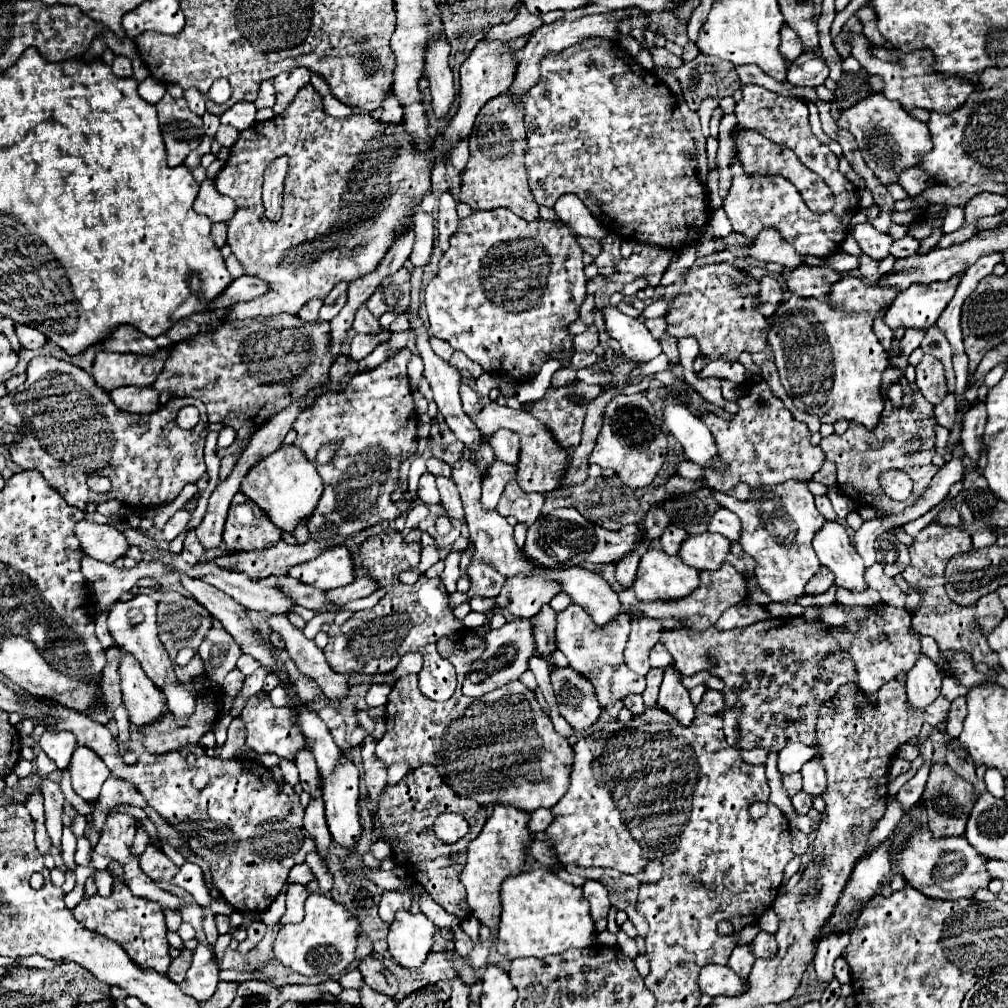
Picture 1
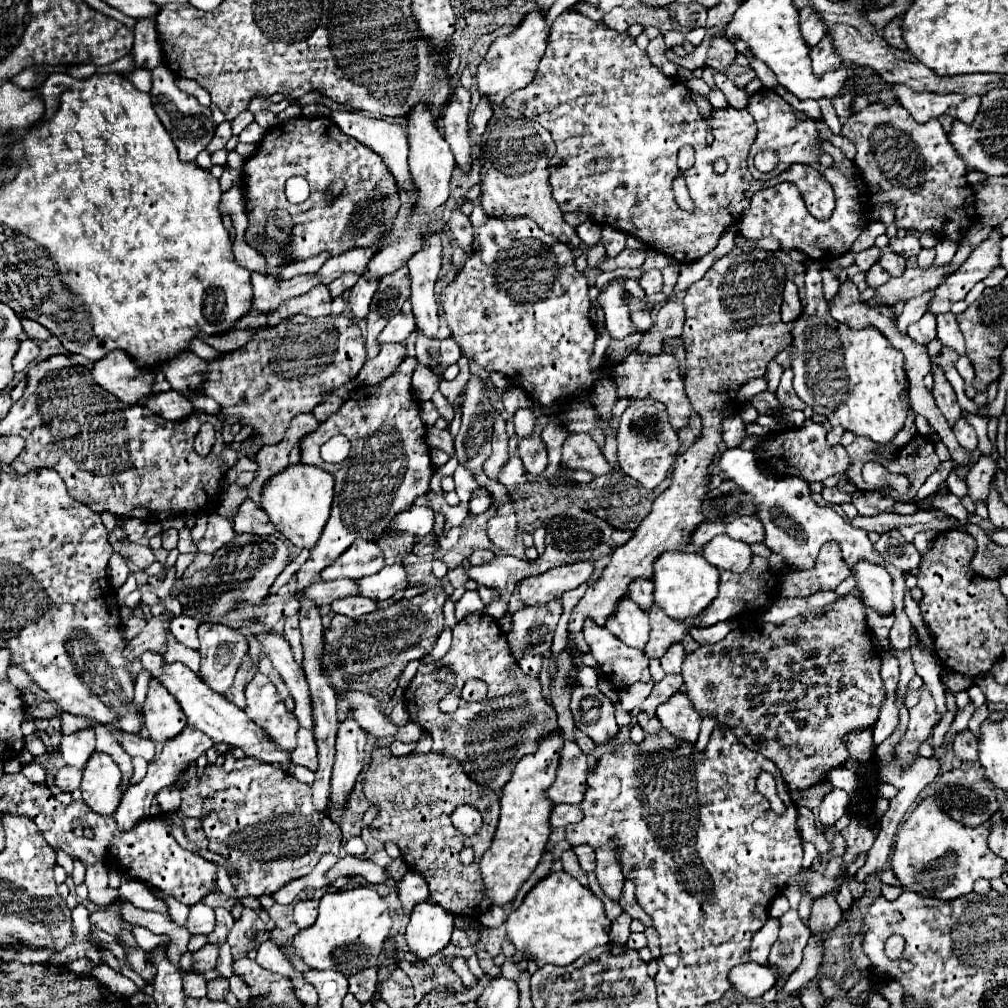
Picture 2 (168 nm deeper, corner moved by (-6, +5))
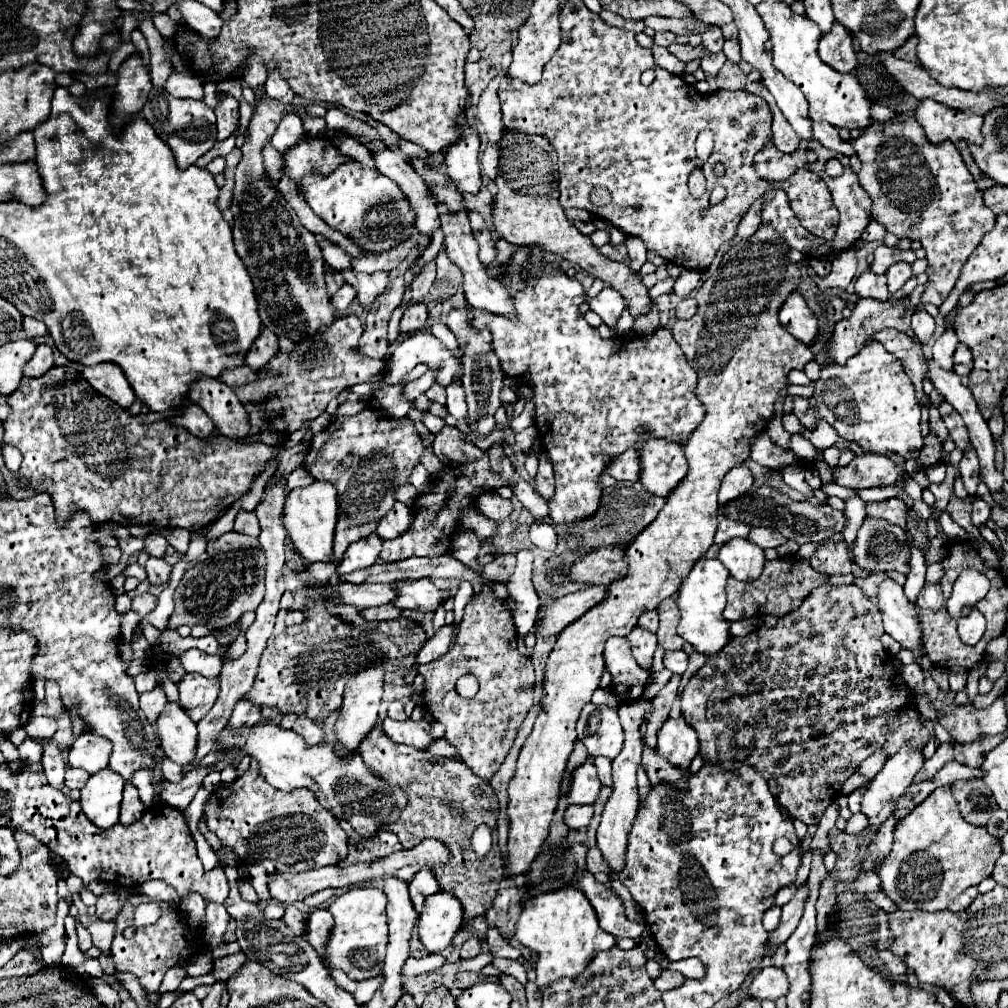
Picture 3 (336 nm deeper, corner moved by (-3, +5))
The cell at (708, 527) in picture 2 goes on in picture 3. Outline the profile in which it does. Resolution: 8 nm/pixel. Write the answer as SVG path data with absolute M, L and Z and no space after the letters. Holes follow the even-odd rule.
M722 519L720 525L718 525L718 531L716 531L716 537L714 537L714 543L718 545L724 545L728 543L730 539L734 537L748 537L750 533L750 525L744 525L742 521L732 521L732 519Z

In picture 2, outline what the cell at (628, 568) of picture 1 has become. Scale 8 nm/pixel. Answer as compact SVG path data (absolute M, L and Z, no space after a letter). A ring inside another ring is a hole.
M639 579L629 585L629 597L647 611L653 605L653 581L651 579Z

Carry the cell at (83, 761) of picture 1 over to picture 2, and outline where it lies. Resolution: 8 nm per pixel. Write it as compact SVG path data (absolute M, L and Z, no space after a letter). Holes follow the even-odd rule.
M95 751L91 755L91 761L87 761L83 769L83 781L81 781L81 791L83 791L83 801L101 815L111 815L119 801L121 801L121 771L117 763L101 751Z

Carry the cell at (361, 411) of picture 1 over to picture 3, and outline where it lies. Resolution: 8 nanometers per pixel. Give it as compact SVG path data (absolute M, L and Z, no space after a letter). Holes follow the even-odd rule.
M364 409L354 417L334 417L332 423L314 435L312 439L312 447L306 455L306 469L308 473L318 479L318 481L328 481L338 489L338 525L336 525L336 539L334 539L334 559L330 563L312 563L308 565L308 573L318 579L320 583L328 583L330 577L336 575L336 565L340 561L340 557L344 555L344 551L348 549L350 543L360 541L364 537L368 537L378 521L384 517L384 513L388 513L392 509L392 505L396 503L394 493L400 485L408 483L408 477L412 473L412 469L418 465L418 459L424 451L422 439L418 437L414 425L410 419L390 419L384 417L378 409Z

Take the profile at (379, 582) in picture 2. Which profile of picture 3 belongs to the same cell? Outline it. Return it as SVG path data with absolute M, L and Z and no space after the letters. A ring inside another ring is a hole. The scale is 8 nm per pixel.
M418 579L408 583L396 583L400 595L394 599L394 605L400 609L420 609L422 613L436 613L444 603L442 591L430 579Z

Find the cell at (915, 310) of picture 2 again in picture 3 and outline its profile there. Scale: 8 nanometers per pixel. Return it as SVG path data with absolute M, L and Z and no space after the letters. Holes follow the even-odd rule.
M898 115L890 123L874 123L868 129L864 129L858 139L852 139L850 143L854 145L858 159L862 161L858 179L860 179L860 185L866 189L866 193L872 197L872 203L874 203L872 217L878 223L882 223L888 233L922 243L922 247L926 249L926 257L928 257L928 269L926 269L928 283L926 283L926 289L920 301L934 303L936 307L940 307L950 295L950 291L954 289L960 277L960 269L966 263L966 259L974 253L982 237L994 227L996 215L984 204L983 191L976 187L956 145L948 141L942 145L932 145L924 137L924 129L920 129L920 123L914 117ZM972 241L974 241L974 249L964 249Z

